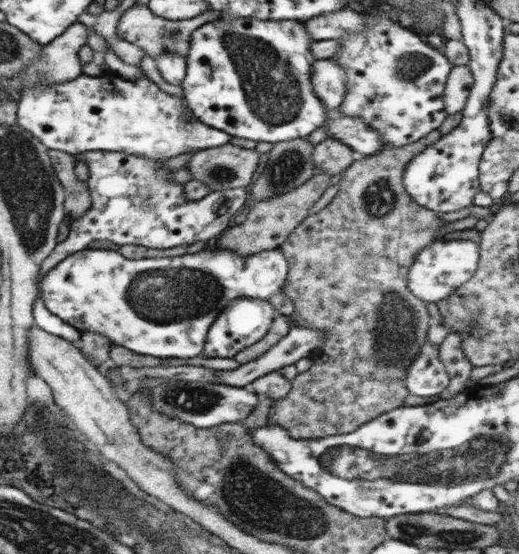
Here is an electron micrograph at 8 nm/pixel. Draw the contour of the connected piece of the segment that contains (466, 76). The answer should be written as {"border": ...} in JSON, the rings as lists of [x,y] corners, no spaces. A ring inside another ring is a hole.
{"border":[[[468,65],[453,67],[445,82],[443,92],[445,111],[448,115],[457,112],[462,114],[472,85],[473,74]]]}

